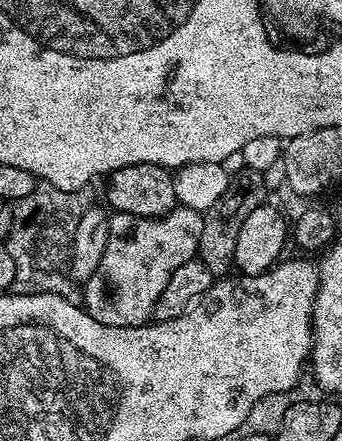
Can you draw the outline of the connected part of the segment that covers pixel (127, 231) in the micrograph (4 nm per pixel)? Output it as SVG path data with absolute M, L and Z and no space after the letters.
M180 205L158 219L122 211L110 214L103 261L83 287L83 306L89 316L108 327L140 327L150 322L157 309L157 298L167 289L175 269L200 252L204 224L202 212Z

